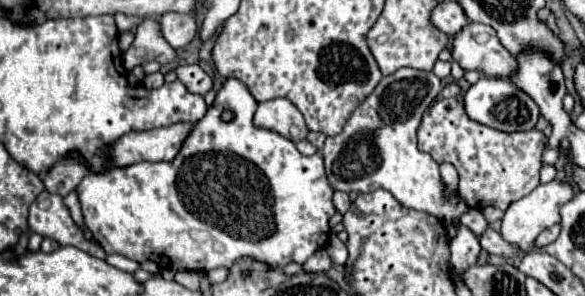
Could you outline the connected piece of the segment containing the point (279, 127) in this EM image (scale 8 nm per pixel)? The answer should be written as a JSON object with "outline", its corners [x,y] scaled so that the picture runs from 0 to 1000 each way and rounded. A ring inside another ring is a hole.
{"outline":[[[468,331],[458,345],[444,345],[441,372],[434,385],[434,419],[455,439],[468,439],[496,473],[520,473],[520,392],[516,378],[489,331]],[[509,426],[513,453],[509,466],[499,466],[496,432]]]}

